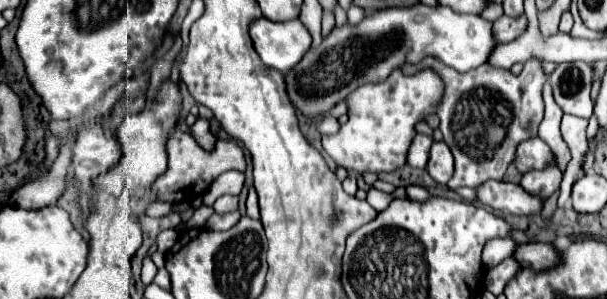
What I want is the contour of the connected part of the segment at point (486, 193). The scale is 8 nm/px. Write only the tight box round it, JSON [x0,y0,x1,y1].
[477,181,545,215]

